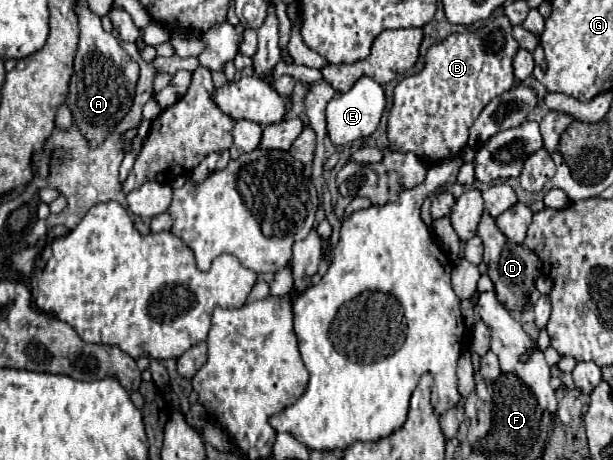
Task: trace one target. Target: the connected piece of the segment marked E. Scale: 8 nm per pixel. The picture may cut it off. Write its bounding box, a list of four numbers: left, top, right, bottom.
[327,76,387,146]

